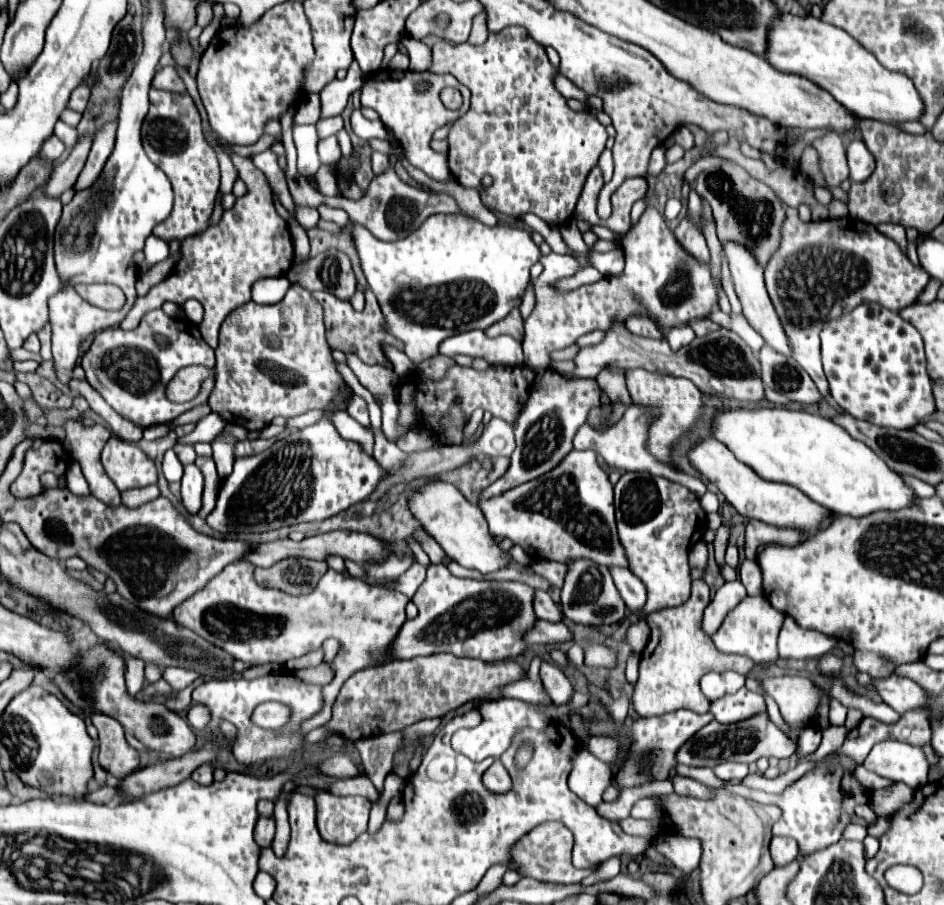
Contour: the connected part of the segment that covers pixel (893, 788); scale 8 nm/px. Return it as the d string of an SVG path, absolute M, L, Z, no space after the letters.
M892 783L890 787L872 791L870 795L870 807L876 813L876 817L884 817L884 811L896 811L912 801L914 789L906 783Z

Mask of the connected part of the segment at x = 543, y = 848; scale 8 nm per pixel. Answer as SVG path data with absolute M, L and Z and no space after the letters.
M544 823L526 833L520 841L516 841L510 849L510 857L516 865L516 871L522 877L532 877L536 881L546 881L546 883L580 883L598 867L592 869L576 869L570 861L572 853L572 833L562 825L562 823Z

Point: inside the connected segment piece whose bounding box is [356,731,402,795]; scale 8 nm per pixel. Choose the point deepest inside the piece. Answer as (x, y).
(377, 753)

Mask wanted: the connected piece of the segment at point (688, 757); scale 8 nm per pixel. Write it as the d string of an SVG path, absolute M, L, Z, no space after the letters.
M762 713L760 717L752 717L748 721L740 721L732 725L720 725L718 721L708 723L678 749L676 761L690 767L714 767L724 761L750 765L760 757L786 759L792 753L794 753L794 743L788 737L784 737L784 733L768 719L768 713Z

